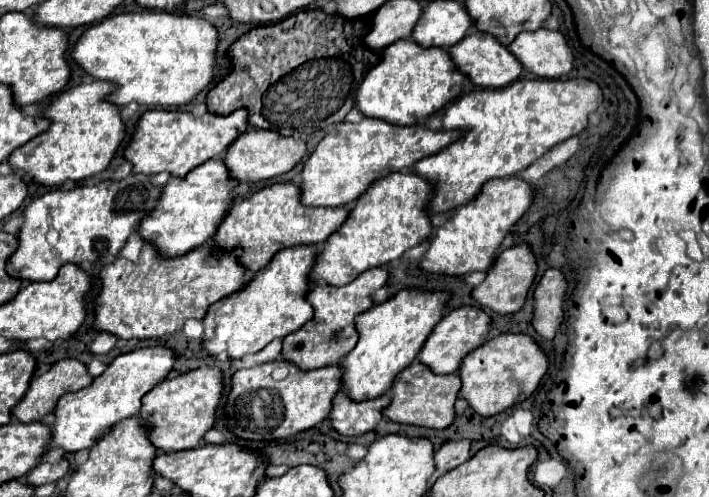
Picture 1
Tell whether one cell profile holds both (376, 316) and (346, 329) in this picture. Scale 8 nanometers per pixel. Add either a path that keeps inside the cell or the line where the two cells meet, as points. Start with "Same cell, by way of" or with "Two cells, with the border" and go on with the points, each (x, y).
Two cells, with the border (341, 363), (358, 343), (357, 317), (362, 312), (369, 310), (374, 304)

